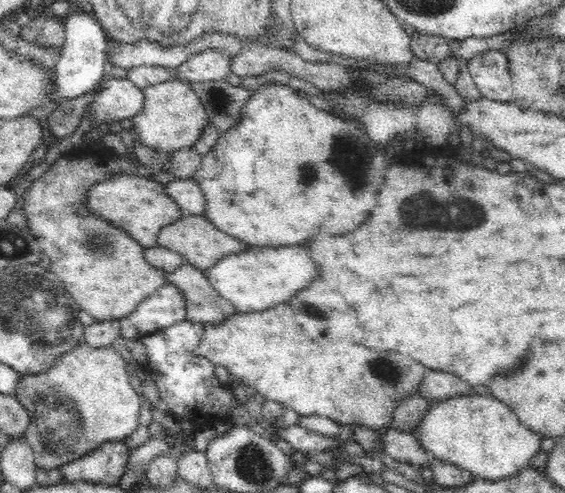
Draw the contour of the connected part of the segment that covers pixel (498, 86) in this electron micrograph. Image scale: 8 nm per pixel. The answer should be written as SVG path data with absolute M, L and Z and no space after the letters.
M489 50L477 54L467 66L482 97L498 102L514 100L511 71L504 51Z

